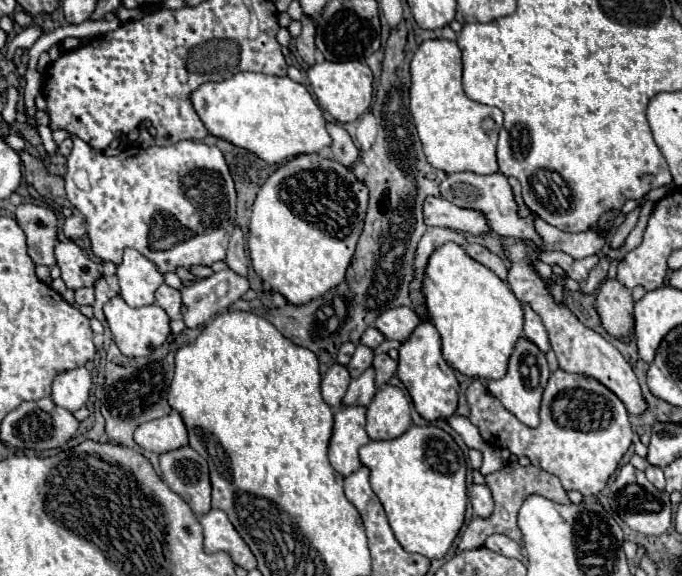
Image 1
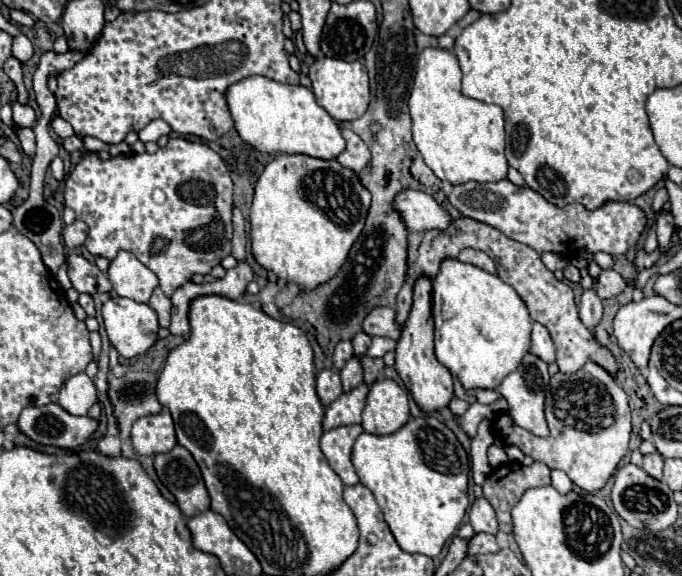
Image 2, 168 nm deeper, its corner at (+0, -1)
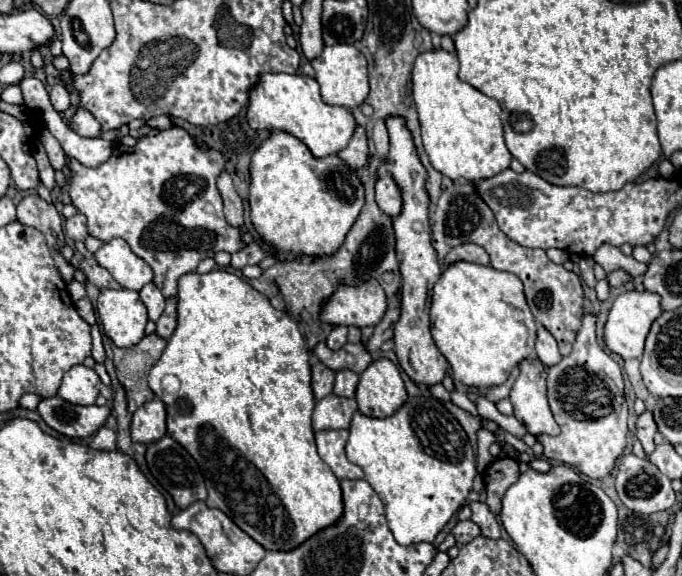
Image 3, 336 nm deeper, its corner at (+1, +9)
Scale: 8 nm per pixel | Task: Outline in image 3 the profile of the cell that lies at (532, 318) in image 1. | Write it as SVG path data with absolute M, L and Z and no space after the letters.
M539 326L539 330L537 330L535 352L537 352L537 358L539 358L547 368L551 368L553 364L557 364L557 362L561 360L561 354L559 354L559 348L557 348L555 338L553 338L543 326Z

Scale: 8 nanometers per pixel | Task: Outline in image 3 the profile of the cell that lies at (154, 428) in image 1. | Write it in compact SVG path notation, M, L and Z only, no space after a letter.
M153 398L135 410L131 420L133 442L157 442L161 436L165 436L165 432L165 404L159 398Z

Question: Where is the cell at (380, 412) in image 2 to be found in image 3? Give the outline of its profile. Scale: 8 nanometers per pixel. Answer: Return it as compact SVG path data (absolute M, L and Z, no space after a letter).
M389 358L373 360L359 376L355 400L367 416L391 416L407 400L399 368Z

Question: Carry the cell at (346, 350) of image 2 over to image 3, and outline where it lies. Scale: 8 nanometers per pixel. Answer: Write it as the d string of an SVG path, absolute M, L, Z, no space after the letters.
M335 326L331 330L331 334L327 336L325 344L331 348L331 350L339 350L343 344L347 342L347 328L345 326Z

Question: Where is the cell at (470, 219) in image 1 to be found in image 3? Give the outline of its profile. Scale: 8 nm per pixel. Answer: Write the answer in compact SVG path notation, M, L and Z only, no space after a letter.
M381 166L377 170L377 184L375 184L375 200L381 212L395 218L401 212L401 192L395 186L391 174Z

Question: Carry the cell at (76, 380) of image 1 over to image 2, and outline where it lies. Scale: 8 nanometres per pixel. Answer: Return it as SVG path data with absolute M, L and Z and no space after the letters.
M76 374L68 378L60 390L58 404L76 416L86 416L88 408L96 402L96 386L94 382L84 374Z

